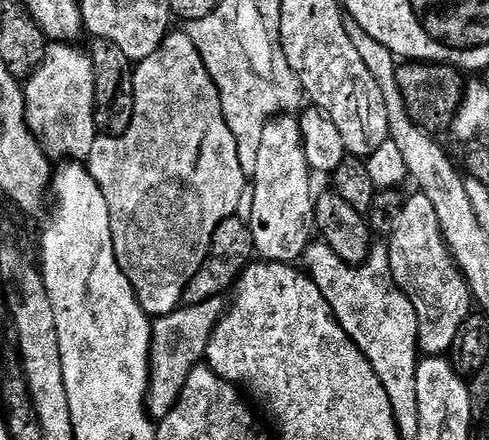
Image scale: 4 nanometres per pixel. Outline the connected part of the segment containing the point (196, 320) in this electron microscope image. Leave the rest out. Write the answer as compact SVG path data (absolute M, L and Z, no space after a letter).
M215 297L206 303L198 303L175 309L170 315L157 317L152 321L152 359L150 362L150 376L148 379L148 400L146 402L149 414L165 417L178 403L182 389L186 387L186 379L190 379L192 369L205 360L208 344L212 338L212 331L216 328L220 318L226 312L224 297Z

